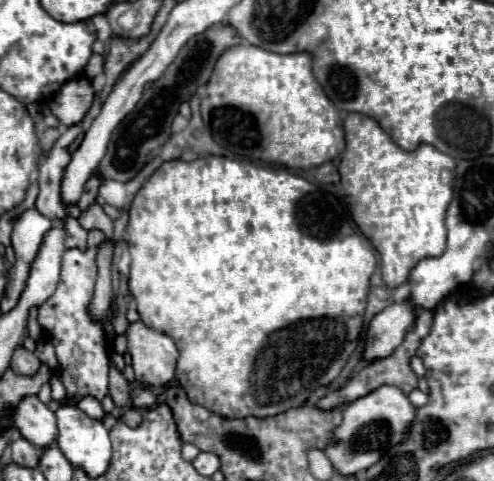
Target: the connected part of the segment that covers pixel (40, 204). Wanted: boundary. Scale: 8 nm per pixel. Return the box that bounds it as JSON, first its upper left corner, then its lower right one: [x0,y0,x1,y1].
[35,124,81,220]

